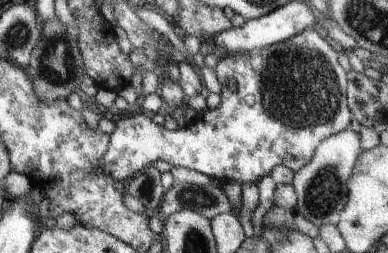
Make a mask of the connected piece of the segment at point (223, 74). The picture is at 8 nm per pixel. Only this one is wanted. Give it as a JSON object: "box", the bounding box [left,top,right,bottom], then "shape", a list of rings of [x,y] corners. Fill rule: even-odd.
{"box":[99,28,352,184],"shape":[[[307,28],[285,42],[252,52],[251,56],[233,54],[222,59],[215,66],[217,78],[222,84],[221,103],[217,108],[200,112],[186,127],[174,131],[155,124],[143,112],[119,120],[109,135],[107,150],[99,160],[99,172],[115,177],[115,180],[129,182],[145,171],[151,162],[165,160],[173,167],[183,166],[207,174],[221,184],[232,178],[241,183],[256,183],[278,166],[286,166],[296,173],[310,162],[323,140],[347,130],[347,124],[352,121],[345,96],[347,72],[339,66],[337,56],[339,54],[329,46],[325,38]],[[229,79],[235,82],[235,92],[228,86]]]}

